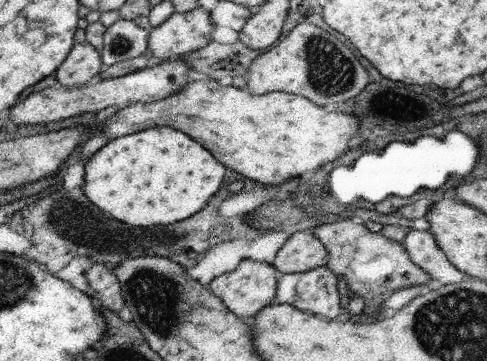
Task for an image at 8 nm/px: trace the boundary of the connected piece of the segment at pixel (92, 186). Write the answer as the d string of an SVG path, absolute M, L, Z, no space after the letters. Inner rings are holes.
M149 128L107 142L85 164L83 194L105 216L129 226L169 226L197 214L223 184L225 166L187 134Z

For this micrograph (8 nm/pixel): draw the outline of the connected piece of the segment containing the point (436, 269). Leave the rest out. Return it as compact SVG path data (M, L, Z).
M409 230L409 234L403 240L403 248L409 254L409 260L423 268L435 282L435 286L447 286L447 284L459 284L461 280L467 280L463 272L459 272L439 250L435 238L431 232L421 230Z

